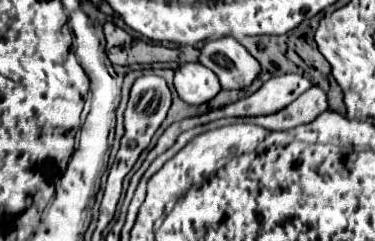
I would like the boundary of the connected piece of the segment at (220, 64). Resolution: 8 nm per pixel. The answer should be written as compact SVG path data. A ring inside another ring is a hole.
M232 37L206 41L198 63L216 73L222 89L248 87L260 73L260 63Z

